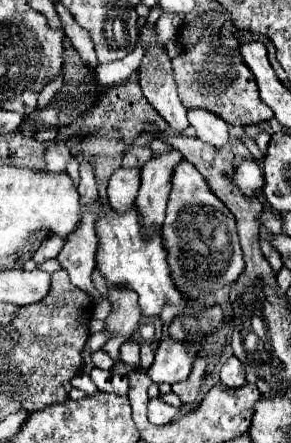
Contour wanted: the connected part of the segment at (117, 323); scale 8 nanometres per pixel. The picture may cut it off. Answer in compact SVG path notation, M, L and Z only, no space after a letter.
M109 287L107 299L111 301L113 309L105 319L107 331L111 331L111 339L103 347L103 351L115 361L121 363L119 347L123 341L131 337L131 333L139 327L141 321L141 307L137 303L137 293L129 287Z

